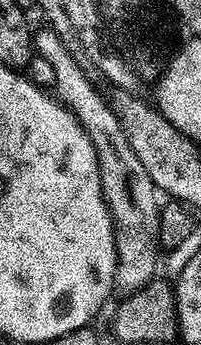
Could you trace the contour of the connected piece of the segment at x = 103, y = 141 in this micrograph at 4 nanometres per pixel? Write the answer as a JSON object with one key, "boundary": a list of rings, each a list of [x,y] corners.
{"boundary":[[[46,31],[33,32],[32,47],[37,58],[39,55],[54,70],[53,90],[57,98],[78,119],[78,124],[92,141],[98,158],[102,196],[106,198],[110,220],[114,222],[114,248],[118,258],[114,270],[114,287],[123,287],[123,292],[133,293],[155,278],[154,245],[156,247],[160,210],[160,200],[154,196],[155,183],[141,164],[141,158],[136,157],[132,145],[126,140],[111,104],[94,88],[77,61]]]}

